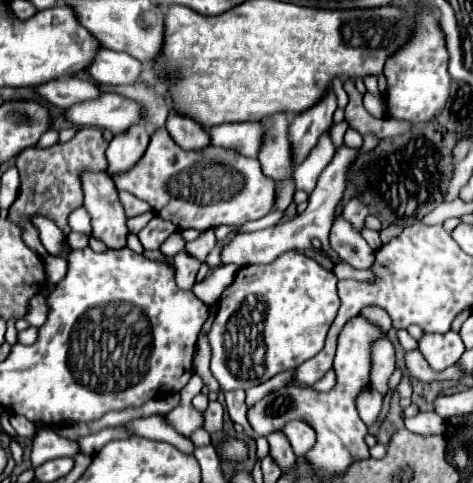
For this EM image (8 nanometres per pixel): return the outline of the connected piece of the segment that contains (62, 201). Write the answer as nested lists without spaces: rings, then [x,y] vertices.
[[[81,128],[73,136],[73,140],[69,140],[65,144],[55,144],[55,146],[49,146],[45,150],[29,148],[29,150],[23,150],[19,154],[17,168],[21,174],[21,186],[19,186],[19,196],[11,206],[9,220],[17,222],[23,228],[25,244],[31,250],[35,250],[41,258],[45,258],[47,252],[39,240],[39,232],[27,220],[27,216],[43,214],[43,216],[51,218],[65,234],[69,234],[71,230],[67,226],[67,216],[83,204],[83,190],[81,190],[81,178],[79,176],[83,170],[95,170],[95,172],[105,170],[107,168],[105,150],[107,150],[107,142],[105,142],[99,128]]]

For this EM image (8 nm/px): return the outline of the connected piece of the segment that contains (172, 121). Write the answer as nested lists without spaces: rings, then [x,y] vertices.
[[[177,112],[169,114],[167,120],[167,130],[175,144],[179,144],[183,150],[201,150],[209,146],[209,136],[207,132],[191,118],[177,116]]]

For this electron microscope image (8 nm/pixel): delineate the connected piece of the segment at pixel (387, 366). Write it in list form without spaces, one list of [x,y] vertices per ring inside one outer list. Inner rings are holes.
[[[388,339],[377,340],[371,348],[372,369],[370,386],[385,394],[391,375],[396,370],[395,349]]]

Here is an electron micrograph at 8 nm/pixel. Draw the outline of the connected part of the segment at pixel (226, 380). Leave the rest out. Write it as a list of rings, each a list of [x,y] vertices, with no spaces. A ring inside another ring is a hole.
[[[285,252],[283,256],[279,256],[279,260],[273,260],[271,264],[239,268],[233,278],[233,284],[225,288],[223,296],[217,302],[217,314],[209,330],[209,342],[213,348],[213,376],[223,390],[247,390],[255,384],[267,382],[279,372],[297,368],[299,364],[321,352],[327,330],[337,316],[339,304],[341,302],[337,296],[337,276],[331,270],[323,268],[317,260],[301,252]],[[253,298],[265,298],[265,316],[253,316]]]

